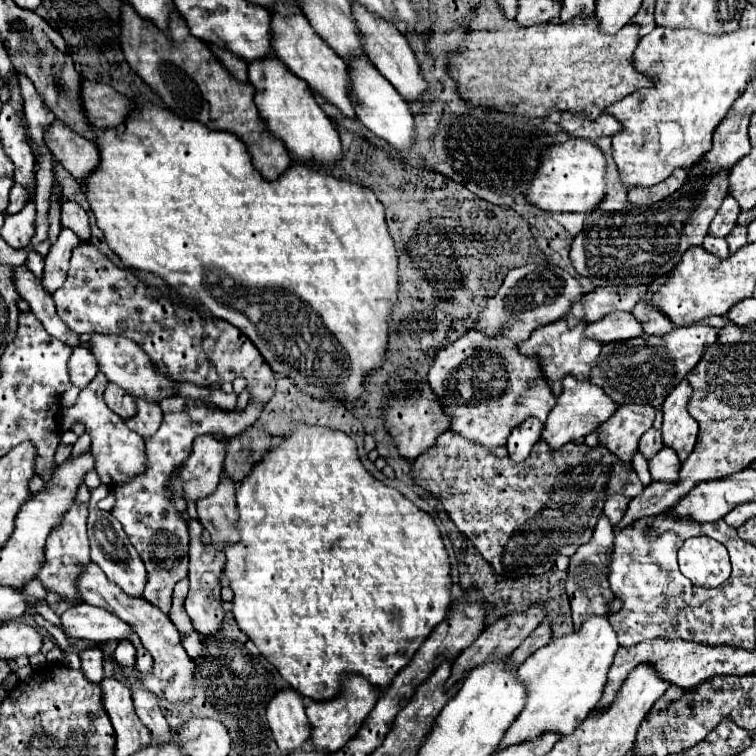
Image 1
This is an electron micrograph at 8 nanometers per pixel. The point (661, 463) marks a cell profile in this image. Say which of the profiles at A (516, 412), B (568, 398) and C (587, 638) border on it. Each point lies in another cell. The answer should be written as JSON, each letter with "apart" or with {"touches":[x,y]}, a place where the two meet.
{"A":"apart","B":"apart","C":"apart"}

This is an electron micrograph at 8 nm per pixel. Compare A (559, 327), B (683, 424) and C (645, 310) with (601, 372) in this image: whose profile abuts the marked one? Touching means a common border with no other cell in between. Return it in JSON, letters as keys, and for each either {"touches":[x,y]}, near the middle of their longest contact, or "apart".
{"A":{"touches":[594,362]},"B":{"touches":[671,391]},"C":{"touches":[658,334]}}

